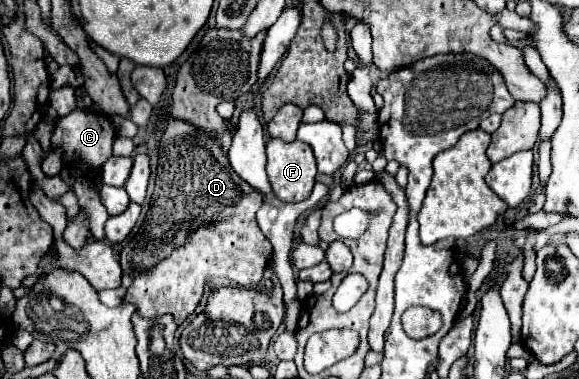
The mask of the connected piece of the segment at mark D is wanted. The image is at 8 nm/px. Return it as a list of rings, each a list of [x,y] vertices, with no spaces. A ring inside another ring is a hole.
[[[169,117],[159,147],[157,181],[149,211],[139,231],[123,245],[119,253],[123,273],[133,279],[123,303],[135,305],[135,311],[141,317],[155,317],[167,307],[167,313],[171,313],[179,325],[195,311],[207,279],[227,277],[231,283],[241,287],[257,285],[265,267],[269,265],[273,251],[269,239],[261,233],[255,221],[255,213],[263,205],[261,197],[263,195],[257,189],[249,187],[249,183],[245,183],[229,167],[229,159],[221,153],[213,139],[209,139],[209,135],[197,133],[197,129],[189,127],[189,123],[181,123],[179,119]]]

